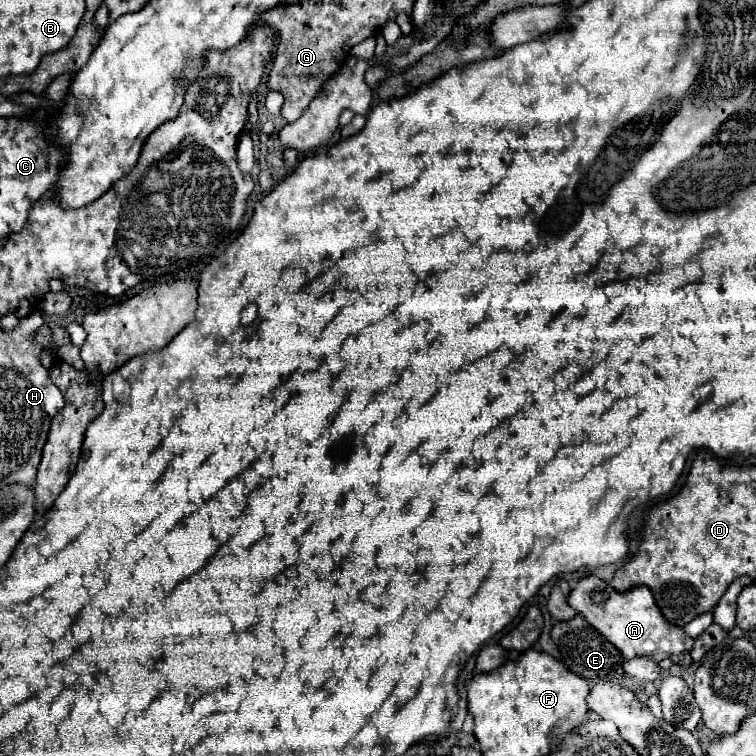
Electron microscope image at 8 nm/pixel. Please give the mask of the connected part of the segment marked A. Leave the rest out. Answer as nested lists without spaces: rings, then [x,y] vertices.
[[[590,575],[578,581],[578,585],[570,591],[568,603],[598,631],[602,633],[624,659],[634,657],[650,657],[654,661],[662,661],[666,657],[678,657],[682,653],[690,653],[694,641],[680,627],[670,627],[662,613],[658,611],[652,591],[648,587],[634,587],[630,591],[618,593],[606,581]]]

